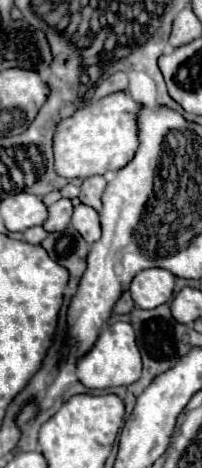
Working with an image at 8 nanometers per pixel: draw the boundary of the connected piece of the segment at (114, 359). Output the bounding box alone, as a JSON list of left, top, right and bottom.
[76,322,142,390]

